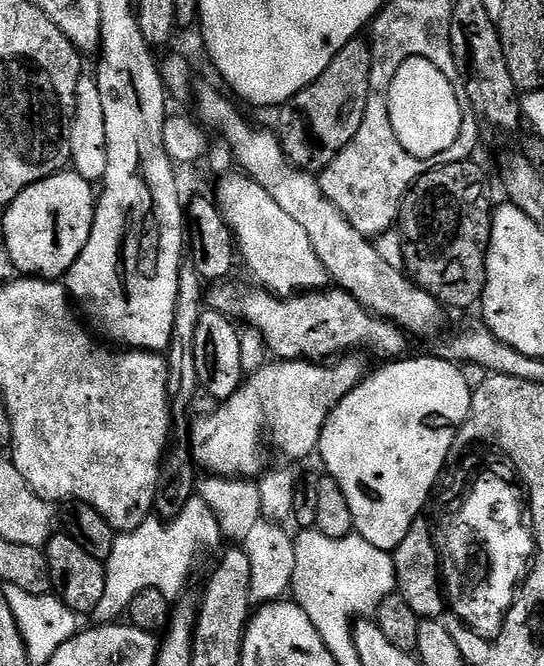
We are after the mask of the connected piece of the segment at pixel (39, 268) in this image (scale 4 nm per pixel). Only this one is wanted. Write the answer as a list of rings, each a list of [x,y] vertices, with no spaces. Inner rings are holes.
[[[75,170],[60,171],[38,181],[37,184],[24,188],[22,194],[18,194],[18,198],[14,198],[2,212],[2,216],[4,216],[4,248],[8,251],[13,266],[20,271],[17,273],[28,278],[39,278],[49,282],[56,282],[67,276],[90,238],[96,217],[97,203],[98,196],[93,185],[88,184],[86,178],[82,178]]]

